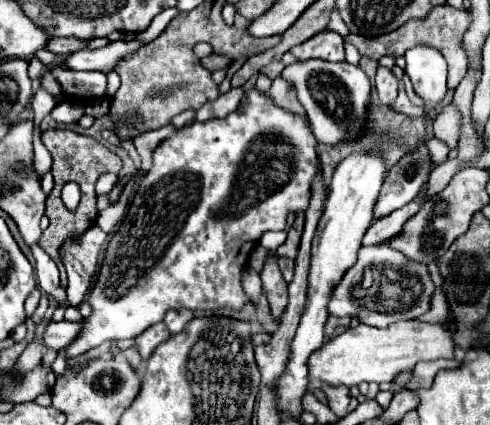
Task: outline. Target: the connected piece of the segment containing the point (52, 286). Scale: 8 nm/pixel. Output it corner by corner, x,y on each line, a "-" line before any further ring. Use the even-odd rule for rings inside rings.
32,247
34,259
36,259
36,277
38,277
38,287
48,293
52,299
56,299
58,307
52,315
52,321
62,321
64,319
64,311
68,309
66,305
66,289
60,289
60,281
58,281
58,267
56,263
50,259
50,255
46,255
40,247

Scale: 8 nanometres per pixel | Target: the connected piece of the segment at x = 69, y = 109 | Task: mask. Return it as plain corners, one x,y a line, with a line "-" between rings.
63,102
58,103
51,111
51,116
58,123
78,123
84,115
84,105
81,103

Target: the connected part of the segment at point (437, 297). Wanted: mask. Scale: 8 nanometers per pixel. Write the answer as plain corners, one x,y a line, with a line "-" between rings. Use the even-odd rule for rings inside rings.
436,289
434,295
432,295
432,301
430,301
432,305
426,311
426,315
420,315
416,319
418,321
424,321
424,323
442,323
446,319
446,315
448,315
448,305
444,303
444,297
442,295
444,295
442,289

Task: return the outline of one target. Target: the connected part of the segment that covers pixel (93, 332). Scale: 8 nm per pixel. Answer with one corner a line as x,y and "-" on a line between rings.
250,89
240,107
226,115
224,119
210,119
204,123
192,123
188,127
182,127
178,133
174,133
172,137
168,137
166,141
162,141
156,151
154,151
154,165
152,169
144,175
136,197
130,203
130,209
122,221
122,225
118,227
118,231
114,233
114,237
108,243
106,249
106,259
104,265
100,269
98,275
98,283
94,285
94,289
90,291
88,303
92,305
92,315
84,319
84,329
80,333
80,337
66,347
66,357
76,357
92,347
98,347
104,341
118,341
118,339
134,339
138,337
144,329
148,329
154,323
160,323
164,319
164,313
168,309
178,309
178,307
186,307
190,311
206,311
206,309
218,309
218,307
232,307
232,309
240,309
248,297
242,291
240,285
240,275
242,269
248,263
248,255
252,251
252,247
256,247
256,241
260,239
260,235
264,231
282,231
286,227
286,217
288,213
296,213
296,211
304,211
308,207
310,201
310,185
312,185
312,173
316,173
316,137
312,137
312,129
310,125
300,119
300,117
292,117
290,113
284,113
282,109
276,109
276,105
272,105
270,97
264,93
258,93
256,89

